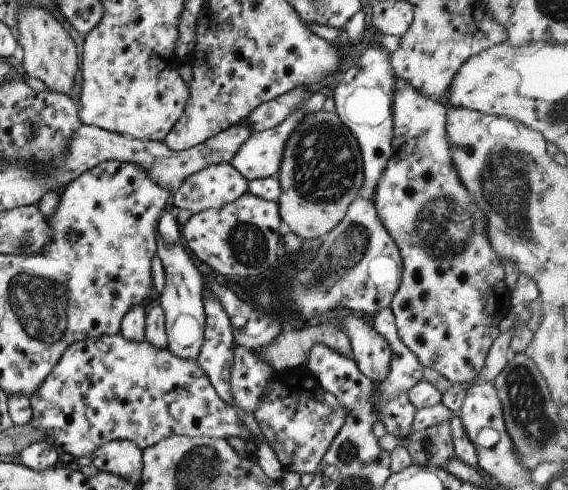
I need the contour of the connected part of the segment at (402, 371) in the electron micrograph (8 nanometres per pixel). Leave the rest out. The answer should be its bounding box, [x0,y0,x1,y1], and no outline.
[371,307,424,440]

